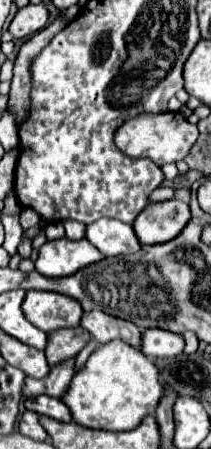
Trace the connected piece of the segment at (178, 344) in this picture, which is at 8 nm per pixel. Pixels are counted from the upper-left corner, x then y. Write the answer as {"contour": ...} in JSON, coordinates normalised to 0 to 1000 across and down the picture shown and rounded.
{"contour":[[[687,735],[668,784],[706,797],[801,797],[858,788],[877,775],[877,757],[858,744],[791,735]]]}

